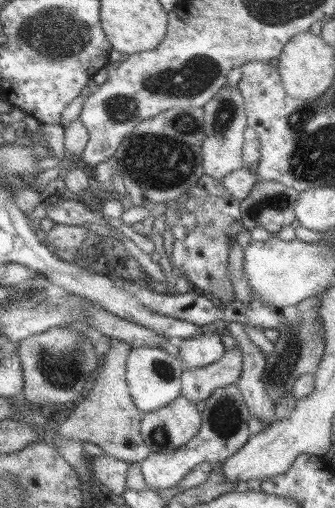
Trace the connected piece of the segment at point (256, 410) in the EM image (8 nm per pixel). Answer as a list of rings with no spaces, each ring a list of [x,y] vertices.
[[[239,323],[228,324],[227,332],[234,338],[242,358],[242,367],[234,385],[242,396],[249,416],[259,417],[265,428],[276,420],[275,402],[269,399],[261,383],[261,372],[265,366],[266,356],[251,343],[243,329],[243,325]]]

